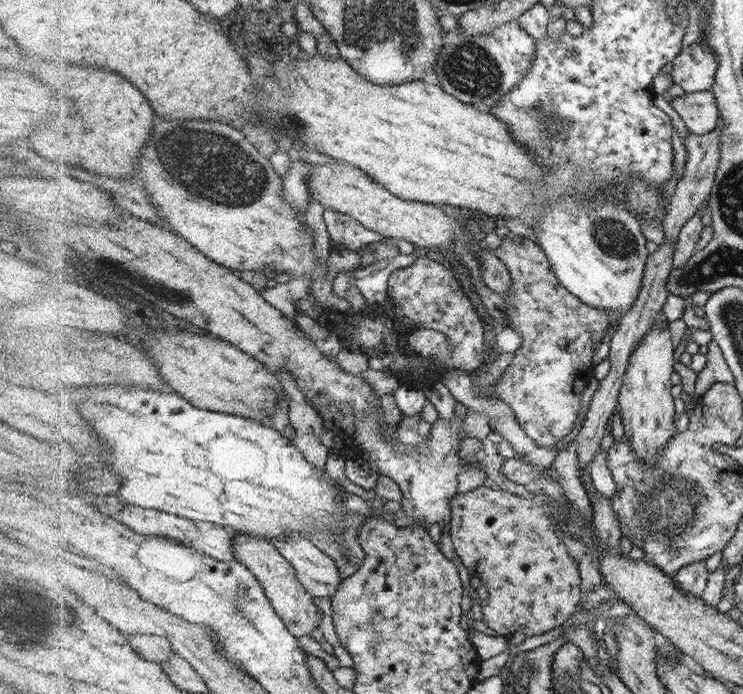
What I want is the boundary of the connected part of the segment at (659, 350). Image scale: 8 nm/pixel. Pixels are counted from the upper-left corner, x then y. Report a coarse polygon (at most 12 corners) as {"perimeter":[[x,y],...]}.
{"perimeter":[[664,321],[630,357],[618,397],[635,455],[677,432],[674,348]]}

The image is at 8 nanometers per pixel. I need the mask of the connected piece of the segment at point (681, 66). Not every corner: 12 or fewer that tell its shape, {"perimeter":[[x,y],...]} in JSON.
{"perimeter":[[706,43],[682,48],[672,77],[686,93],[708,91],[719,68]]}

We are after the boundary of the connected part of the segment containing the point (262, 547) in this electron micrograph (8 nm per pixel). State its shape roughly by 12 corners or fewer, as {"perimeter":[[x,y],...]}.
{"perimeter":[[234,531],[236,561],[262,581],[301,639],[321,614],[269,539]]}

